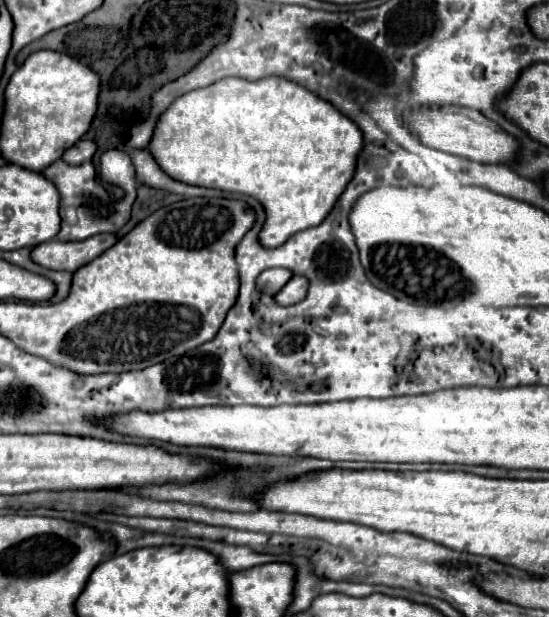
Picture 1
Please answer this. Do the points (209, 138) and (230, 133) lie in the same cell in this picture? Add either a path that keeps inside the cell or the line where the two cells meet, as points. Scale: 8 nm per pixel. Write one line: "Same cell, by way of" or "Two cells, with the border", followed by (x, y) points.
Same cell, by way of (219, 139)

